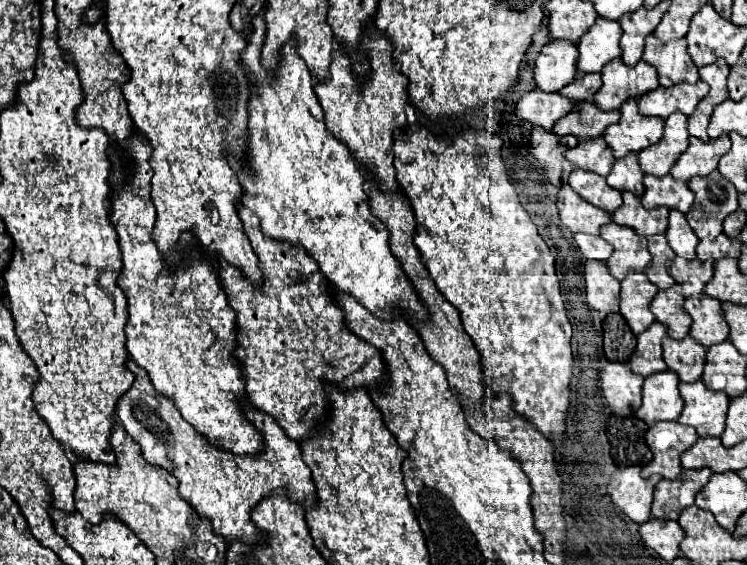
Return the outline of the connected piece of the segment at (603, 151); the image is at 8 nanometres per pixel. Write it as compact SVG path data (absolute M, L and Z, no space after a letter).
M593 138L593 140L579 140L579 144L571 150L565 152L567 160L575 166L575 168L583 168L583 170L591 170L599 176L607 176L615 156L609 150L607 142L603 138Z

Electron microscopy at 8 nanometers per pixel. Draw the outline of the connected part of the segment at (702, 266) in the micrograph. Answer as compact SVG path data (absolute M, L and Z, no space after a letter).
M673 258L667 270L675 278L675 282L681 284L683 296L693 296L703 292L707 282L713 278L713 264L715 262L701 262L697 258L695 260Z

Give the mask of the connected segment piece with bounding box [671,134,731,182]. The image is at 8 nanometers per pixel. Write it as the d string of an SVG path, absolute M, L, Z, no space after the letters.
M721 134L719 138L709 142L703 142L699 138L689 138L689 148L673 164L671 176L687 182L697 174L699 176L711 174L717 168L719 158L729 152L729 146L731 146L729 134Z

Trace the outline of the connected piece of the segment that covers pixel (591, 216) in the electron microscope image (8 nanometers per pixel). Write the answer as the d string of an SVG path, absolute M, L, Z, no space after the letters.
M569 184L561 186L557 194L557 208L561 222L571 232L585 232L585 234L599 234L601 226L611 220L607 210L601 210L589 202L585 202Z

